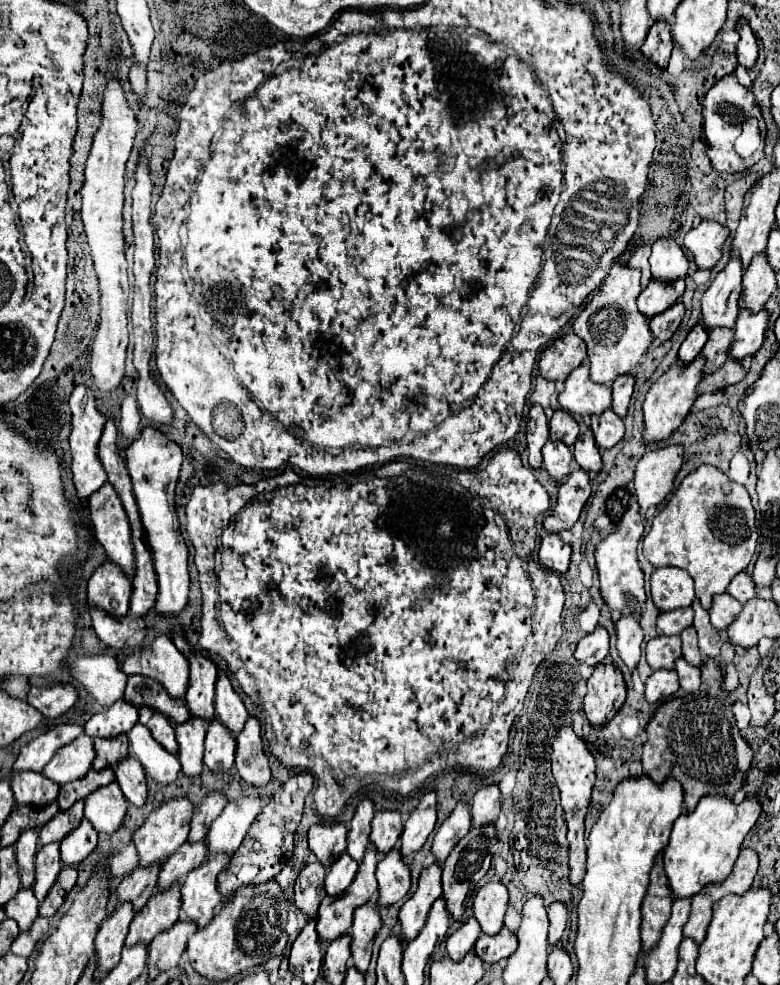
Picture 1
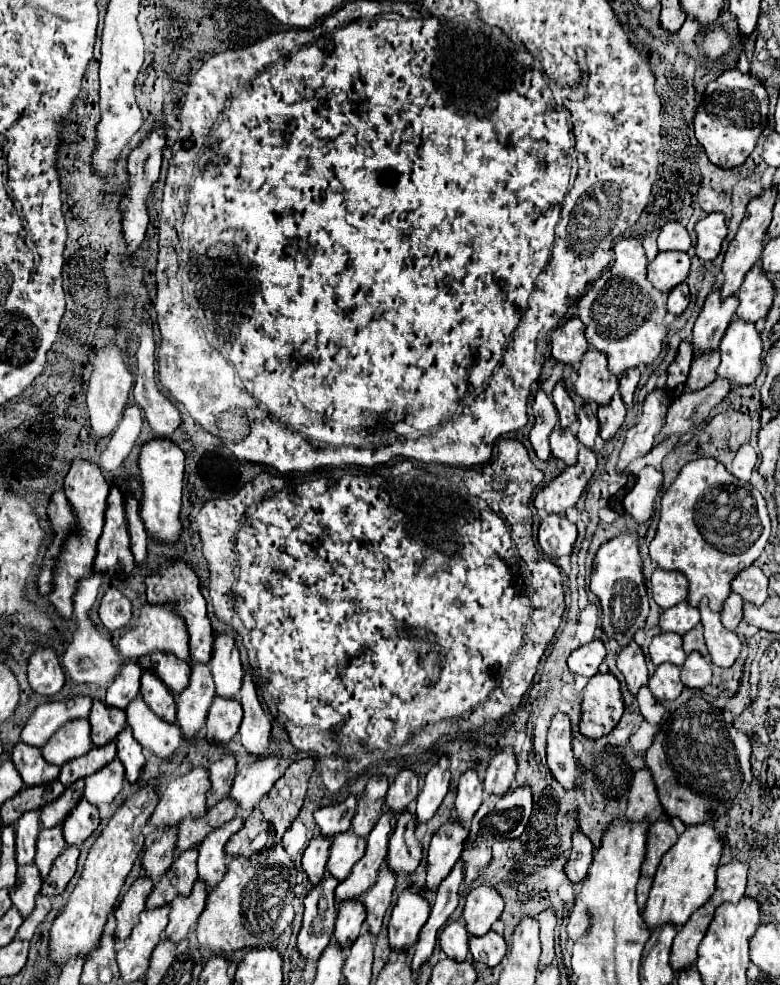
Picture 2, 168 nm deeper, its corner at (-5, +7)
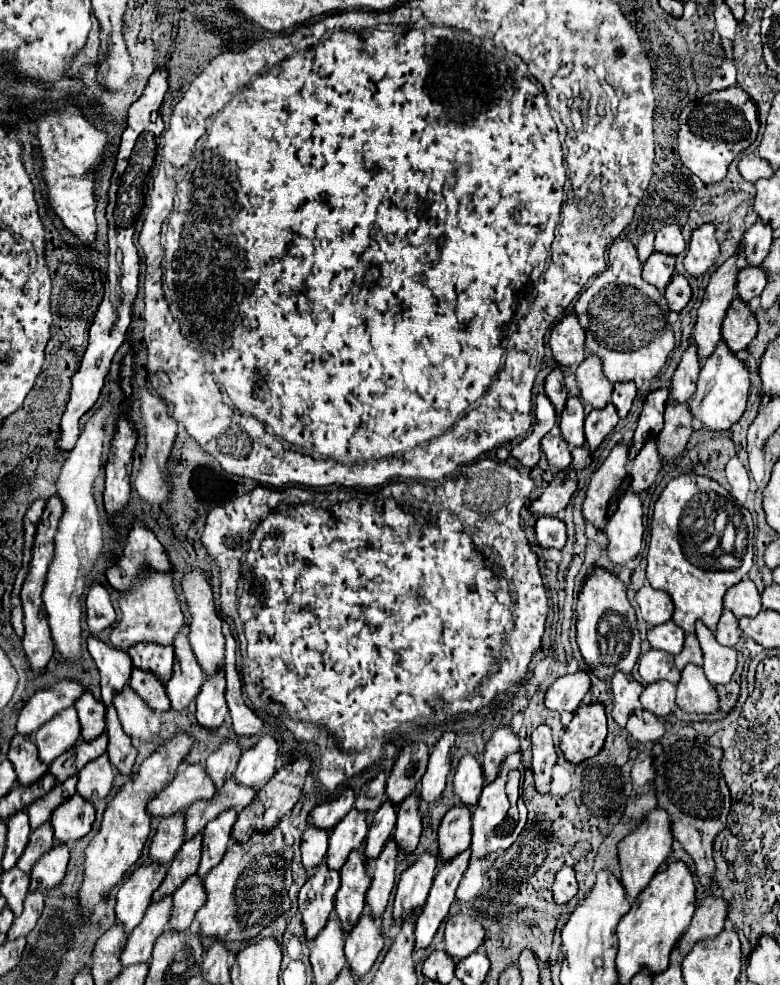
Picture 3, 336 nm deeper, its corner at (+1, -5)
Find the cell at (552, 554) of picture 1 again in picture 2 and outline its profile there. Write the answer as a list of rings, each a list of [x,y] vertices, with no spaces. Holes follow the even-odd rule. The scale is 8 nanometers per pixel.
[[[545,516],[539,526],[539,544],[543,552],[551,558],[569,556],[573,542],[577,538],[577,528],[565,516]]]

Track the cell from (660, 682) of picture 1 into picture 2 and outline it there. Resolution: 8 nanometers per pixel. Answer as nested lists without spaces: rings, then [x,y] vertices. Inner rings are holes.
[[[675,664],[657,666],[655,674],[649,680],[649,690],[657,700],[675,700],[679,698],[683,684],[679,680],[679,668]]]

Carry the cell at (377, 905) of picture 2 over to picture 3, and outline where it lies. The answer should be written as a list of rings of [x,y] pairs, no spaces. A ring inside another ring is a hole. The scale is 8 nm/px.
[[[389,840],[389,844],[385,844],[383,848],[383,854],[371,866],[371,886],[365,894],[365,902],[371,912],[371,918],[379,918],[387,908],[389,894],[395,886],[395,878],[393,878],[395,864],[397,864],[397,848],[395,842]]]

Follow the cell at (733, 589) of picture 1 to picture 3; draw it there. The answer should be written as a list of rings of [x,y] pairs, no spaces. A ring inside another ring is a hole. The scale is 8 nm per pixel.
[[[743,578],[739,584],[735,584],[733,588],[727,590],[727,594],[723,598],[723,606],[727,610],[731,610],[737,618],[743,618],[743,616],[755,618],[763,608],[761,596],[749,578]]]

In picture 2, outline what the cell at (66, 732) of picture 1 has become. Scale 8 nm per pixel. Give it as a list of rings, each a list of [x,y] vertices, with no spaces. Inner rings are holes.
[[[81,694],[71,700],[53,700],[39,704],[29,716],[21,732],[21,740],[25,744],[41,748],[57,728],[61,728],[71,718],[89,716],[89,710],[91,710],[91,698]]]

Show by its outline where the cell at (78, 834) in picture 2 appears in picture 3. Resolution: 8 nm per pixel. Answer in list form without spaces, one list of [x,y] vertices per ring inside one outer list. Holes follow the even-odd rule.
[[[79,794],[63,802],[51,816],[51,826],[55,830],[55,840],[61,844],[81,840],[89,834],[95,822],[95,810]]]

